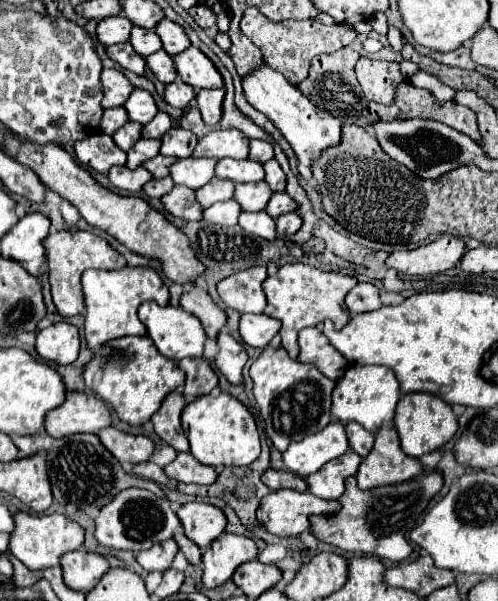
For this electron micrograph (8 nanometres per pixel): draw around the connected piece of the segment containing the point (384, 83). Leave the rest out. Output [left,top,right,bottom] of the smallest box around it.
[355,60,405,105]

